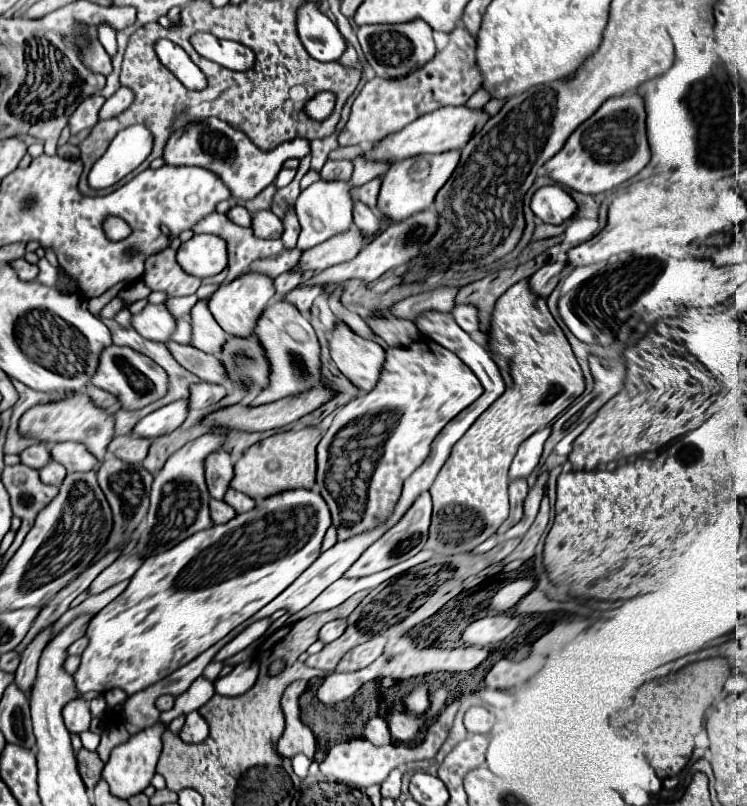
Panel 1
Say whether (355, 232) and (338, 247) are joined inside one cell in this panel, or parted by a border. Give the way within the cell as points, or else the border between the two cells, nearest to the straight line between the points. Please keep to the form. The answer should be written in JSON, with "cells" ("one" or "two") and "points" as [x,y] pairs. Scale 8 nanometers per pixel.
{"cells":"one","points":[[347,241]]}

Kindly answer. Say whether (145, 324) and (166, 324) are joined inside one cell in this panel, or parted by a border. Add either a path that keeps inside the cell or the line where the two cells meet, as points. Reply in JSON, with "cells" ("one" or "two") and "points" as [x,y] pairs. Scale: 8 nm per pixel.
{"cells":"one","points":[[150,319]]}

